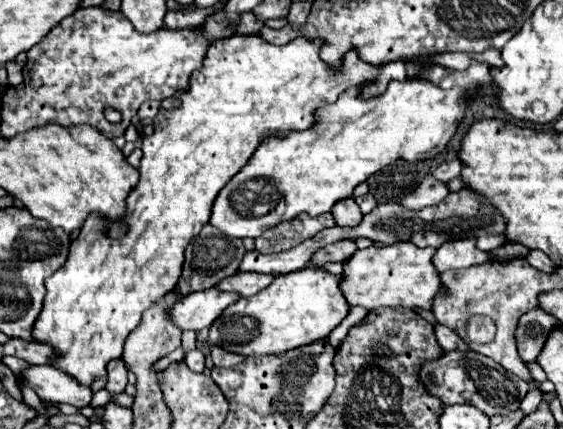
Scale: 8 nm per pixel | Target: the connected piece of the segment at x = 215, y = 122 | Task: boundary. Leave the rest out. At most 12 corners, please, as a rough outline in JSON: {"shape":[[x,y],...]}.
{"shape":[[210,43],[142,139],[130,233],[88,217],[36,343],[84,387],[176,287],[264,133],[312,129],[404,61]]}

